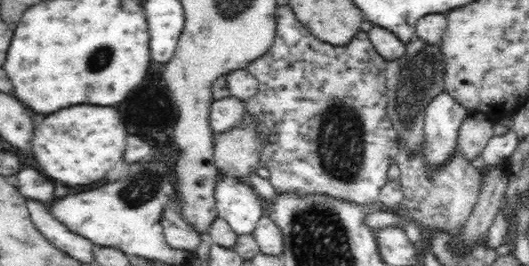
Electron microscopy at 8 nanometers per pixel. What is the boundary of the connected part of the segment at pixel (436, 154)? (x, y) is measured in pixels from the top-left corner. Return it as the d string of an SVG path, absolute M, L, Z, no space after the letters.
M443 91L432 98L424 113L425 144L423 165L440 167L457 151L458 130L470 110L458 104L449 93Z

